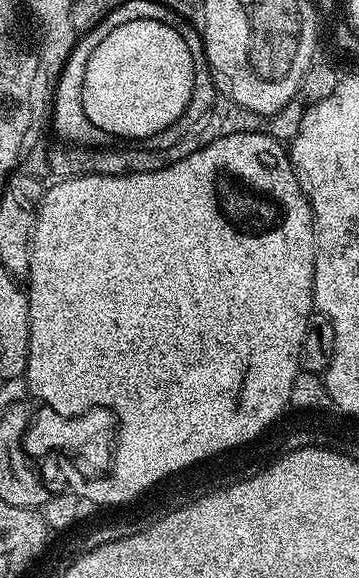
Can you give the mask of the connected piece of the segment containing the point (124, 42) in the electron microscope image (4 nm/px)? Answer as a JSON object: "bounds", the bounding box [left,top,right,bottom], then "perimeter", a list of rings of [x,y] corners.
{"bounds":[83,20,193,136],"perimeter":[[[139,20],[117,24],[103,42],[92,45],[85,58],[83,74],[83,110],[87,118],[98,127],[115,136],[139,136],[142,132],[161,132],[180,118],[183,111],[183,92],[173,80],[193,76],[191,53],[183,38],[163,22]]]}

